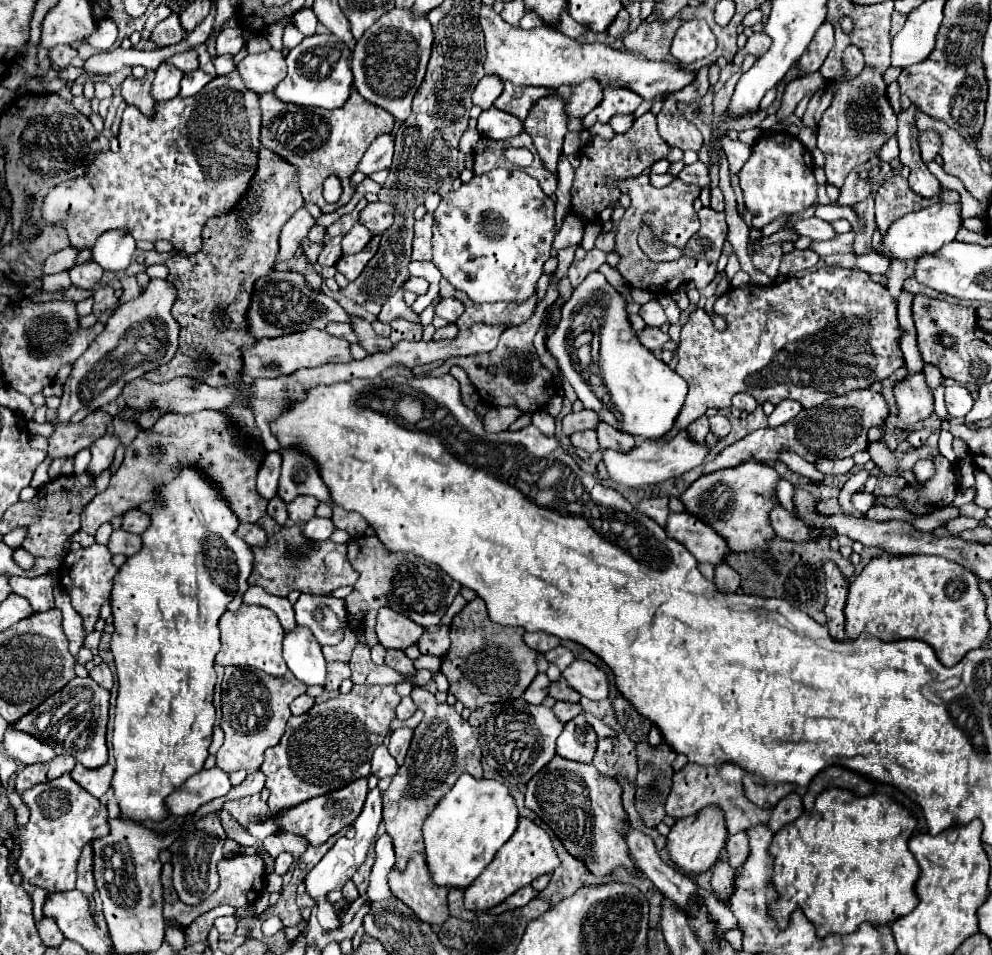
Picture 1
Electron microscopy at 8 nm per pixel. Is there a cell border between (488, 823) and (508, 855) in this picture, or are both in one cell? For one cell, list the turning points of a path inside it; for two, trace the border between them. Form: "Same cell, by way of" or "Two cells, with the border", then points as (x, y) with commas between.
Two cells, with the border (477, 879), (481, 872), (484, 872), (485, 868), (492, 864), (499, 848), (504, 846), (507, 840), (511, 838), (513, 832), (517, 829), (520, 817)

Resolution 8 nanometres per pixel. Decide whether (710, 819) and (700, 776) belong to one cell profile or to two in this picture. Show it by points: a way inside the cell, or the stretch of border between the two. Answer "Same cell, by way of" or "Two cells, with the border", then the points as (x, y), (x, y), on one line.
Two cells, with the border (677, 820), (697, 815), (697, 812), (704, 811), (708, 807), (717, 807), (718, 811), (725, 817), (728, 839)

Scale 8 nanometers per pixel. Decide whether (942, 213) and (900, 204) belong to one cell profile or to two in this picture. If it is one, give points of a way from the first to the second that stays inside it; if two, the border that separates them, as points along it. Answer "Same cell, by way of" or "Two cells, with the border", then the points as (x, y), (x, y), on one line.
Two cells, with the border (882, 237), (889, 231), (893, 222), (908, 215), (908, 213), (926, 208), (935, 202)

